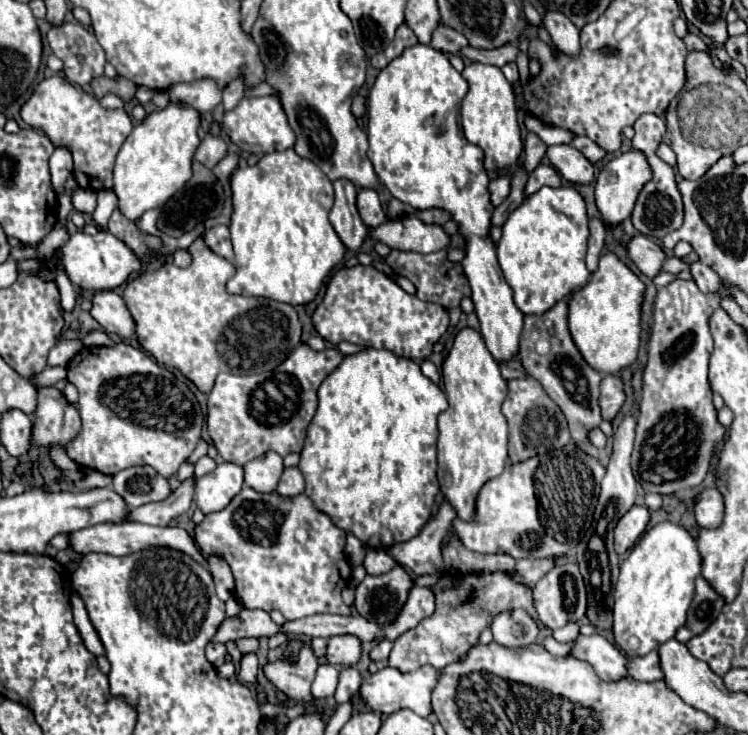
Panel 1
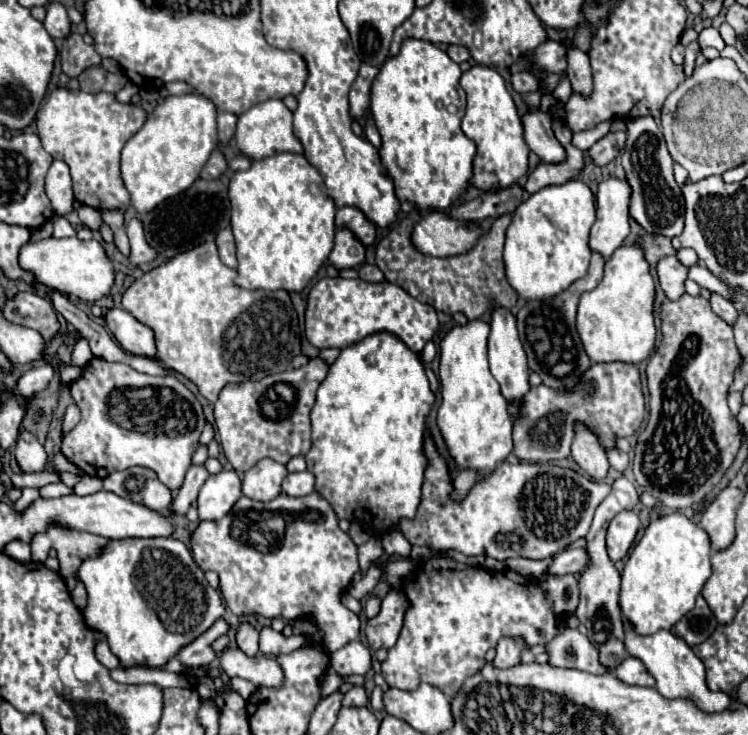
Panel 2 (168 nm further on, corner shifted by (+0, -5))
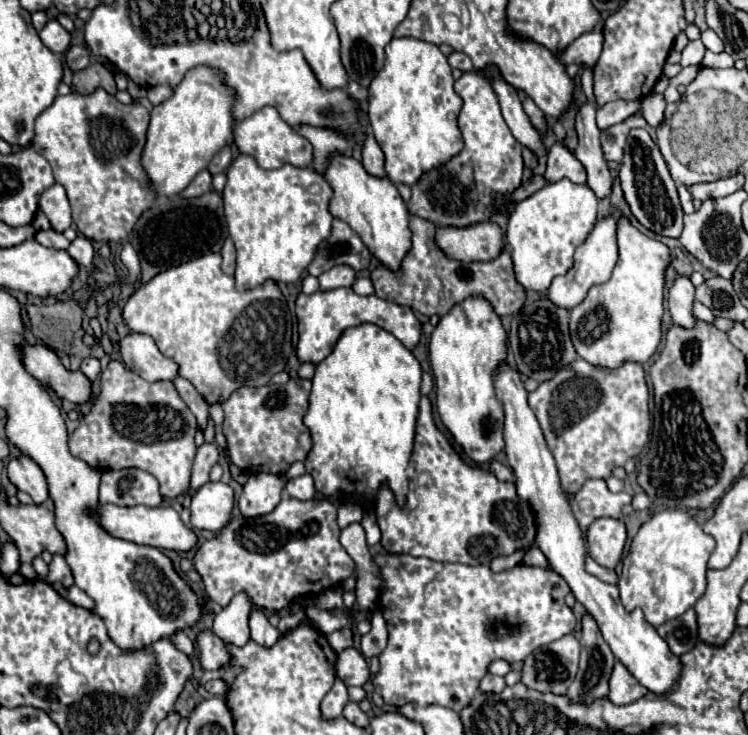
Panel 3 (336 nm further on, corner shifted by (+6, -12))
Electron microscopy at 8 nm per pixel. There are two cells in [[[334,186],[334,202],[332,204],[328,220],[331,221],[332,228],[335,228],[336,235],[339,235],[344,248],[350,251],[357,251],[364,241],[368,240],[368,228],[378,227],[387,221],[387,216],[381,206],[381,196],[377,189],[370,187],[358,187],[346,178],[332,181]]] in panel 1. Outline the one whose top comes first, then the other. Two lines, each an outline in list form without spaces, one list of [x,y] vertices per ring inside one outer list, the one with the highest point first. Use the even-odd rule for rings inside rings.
[[[346,178],[332,181],[334,186],[334,202],[332,204],[328,220],[336,235],[339,235],[344,248],[357,251],[364,241],[368,240],[368,227],[360,219],[356,207],[358,186]]]
[[[360,187],[357,193],[356,207],[360,214],[360,219],[367,225],[368,228],[378,227],[387,221],[387,216],[381,206],[381,196],[377,189],[370,187]]]

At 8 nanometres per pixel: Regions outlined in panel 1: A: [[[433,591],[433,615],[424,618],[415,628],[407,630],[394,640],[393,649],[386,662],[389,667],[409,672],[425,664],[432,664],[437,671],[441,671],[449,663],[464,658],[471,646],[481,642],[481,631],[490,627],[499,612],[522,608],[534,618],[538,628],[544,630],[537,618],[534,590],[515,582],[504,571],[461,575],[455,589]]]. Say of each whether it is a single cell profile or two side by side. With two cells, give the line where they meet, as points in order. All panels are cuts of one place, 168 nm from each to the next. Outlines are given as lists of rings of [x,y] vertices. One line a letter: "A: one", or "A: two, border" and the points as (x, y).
A: one

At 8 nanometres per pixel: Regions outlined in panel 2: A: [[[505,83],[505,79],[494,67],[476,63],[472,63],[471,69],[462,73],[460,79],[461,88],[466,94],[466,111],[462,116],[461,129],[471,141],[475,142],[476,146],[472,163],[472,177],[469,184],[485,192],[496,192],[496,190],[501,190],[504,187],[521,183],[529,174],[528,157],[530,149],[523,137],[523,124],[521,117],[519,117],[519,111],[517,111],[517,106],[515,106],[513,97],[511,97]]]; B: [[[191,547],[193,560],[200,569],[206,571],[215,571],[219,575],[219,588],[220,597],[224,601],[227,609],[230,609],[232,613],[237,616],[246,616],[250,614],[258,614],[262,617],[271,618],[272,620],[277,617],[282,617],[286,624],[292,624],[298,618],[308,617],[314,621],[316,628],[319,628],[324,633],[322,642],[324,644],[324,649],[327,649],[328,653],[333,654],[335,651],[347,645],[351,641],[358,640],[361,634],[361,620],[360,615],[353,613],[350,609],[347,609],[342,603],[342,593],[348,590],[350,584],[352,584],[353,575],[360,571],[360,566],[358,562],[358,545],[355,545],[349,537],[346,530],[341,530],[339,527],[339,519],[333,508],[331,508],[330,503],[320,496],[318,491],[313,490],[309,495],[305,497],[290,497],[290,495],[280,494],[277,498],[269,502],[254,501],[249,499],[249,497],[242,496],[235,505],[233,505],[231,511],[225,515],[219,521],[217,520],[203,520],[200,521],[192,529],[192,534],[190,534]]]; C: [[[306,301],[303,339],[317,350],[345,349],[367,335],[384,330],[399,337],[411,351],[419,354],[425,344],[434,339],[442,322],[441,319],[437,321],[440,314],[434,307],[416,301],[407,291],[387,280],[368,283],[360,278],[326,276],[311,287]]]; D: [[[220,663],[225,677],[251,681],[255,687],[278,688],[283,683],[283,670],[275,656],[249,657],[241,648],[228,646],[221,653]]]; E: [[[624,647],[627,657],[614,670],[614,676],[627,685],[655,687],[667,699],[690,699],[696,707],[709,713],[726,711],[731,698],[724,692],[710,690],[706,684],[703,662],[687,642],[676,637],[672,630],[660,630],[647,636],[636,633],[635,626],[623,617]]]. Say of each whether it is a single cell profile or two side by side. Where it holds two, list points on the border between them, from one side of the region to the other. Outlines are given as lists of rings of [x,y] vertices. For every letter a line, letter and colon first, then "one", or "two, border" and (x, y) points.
A: one
B: one
C: one
D: one
E: two, border (628, 656), (634, 656), (644, 666), (655, 681), (655, 686)

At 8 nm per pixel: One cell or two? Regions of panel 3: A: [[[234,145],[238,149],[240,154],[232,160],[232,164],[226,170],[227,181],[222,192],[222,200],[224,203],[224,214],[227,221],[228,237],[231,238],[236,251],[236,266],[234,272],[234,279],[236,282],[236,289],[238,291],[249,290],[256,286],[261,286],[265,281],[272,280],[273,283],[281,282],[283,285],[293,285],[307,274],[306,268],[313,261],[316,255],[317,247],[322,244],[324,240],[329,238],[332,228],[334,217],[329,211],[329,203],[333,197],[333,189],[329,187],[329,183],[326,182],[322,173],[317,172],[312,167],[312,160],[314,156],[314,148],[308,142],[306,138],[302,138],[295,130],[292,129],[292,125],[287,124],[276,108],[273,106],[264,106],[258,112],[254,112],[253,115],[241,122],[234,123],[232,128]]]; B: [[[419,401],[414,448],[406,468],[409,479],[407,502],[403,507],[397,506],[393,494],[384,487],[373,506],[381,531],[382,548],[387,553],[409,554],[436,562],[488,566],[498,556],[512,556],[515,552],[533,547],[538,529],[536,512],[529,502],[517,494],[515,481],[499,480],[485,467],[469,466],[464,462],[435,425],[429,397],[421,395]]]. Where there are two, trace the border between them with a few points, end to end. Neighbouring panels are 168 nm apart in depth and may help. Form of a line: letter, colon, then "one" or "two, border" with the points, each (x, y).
A: two, border (240, 154), (246, 153), (260, 167), (267, 169), (283, 163), (300, 167), (311, 165)
B: one

